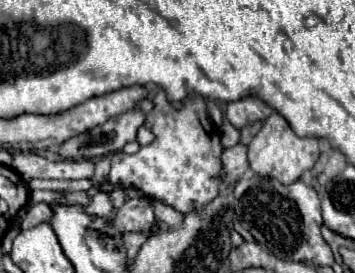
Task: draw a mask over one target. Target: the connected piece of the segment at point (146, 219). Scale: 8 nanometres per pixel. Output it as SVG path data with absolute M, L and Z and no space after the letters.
M128 199L112 217L112 225L120 233L130 233L130 231L140 231L146 235L154 235L160 231L160 225L154 217L152 203L150 199Z

